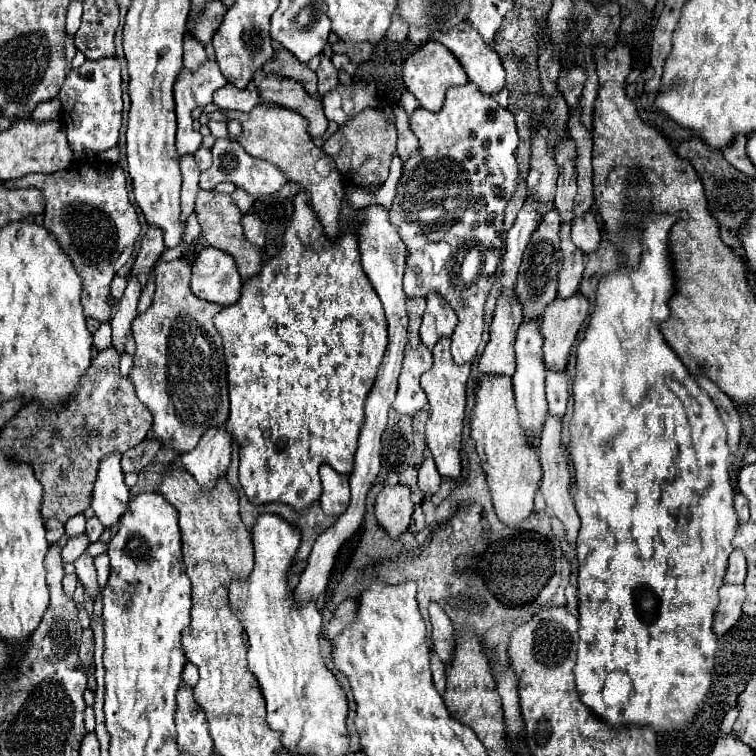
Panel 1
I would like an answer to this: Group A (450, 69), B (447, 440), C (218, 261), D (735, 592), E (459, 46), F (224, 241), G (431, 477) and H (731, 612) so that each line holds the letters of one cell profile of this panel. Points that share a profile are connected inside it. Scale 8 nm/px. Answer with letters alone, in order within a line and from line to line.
A
B
C
D H
E
F
G

